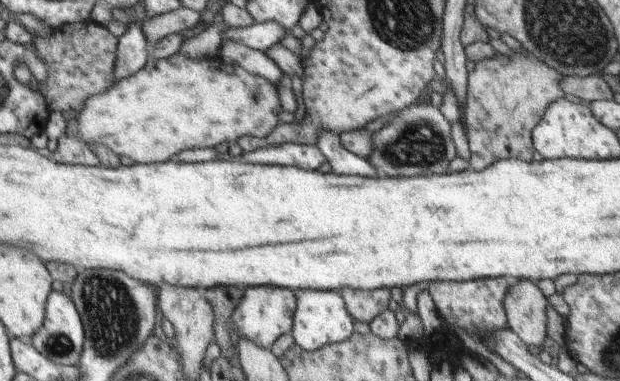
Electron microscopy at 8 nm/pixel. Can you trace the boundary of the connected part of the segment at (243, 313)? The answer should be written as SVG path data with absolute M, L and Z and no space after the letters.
M248 287L244 289L244 295L230 317L230 324L236 329L239 337L250 339L250 342L256 343L258 347L269 350L270 345L280 335L292 330L296 305L296 291L280 289L280 287Z

